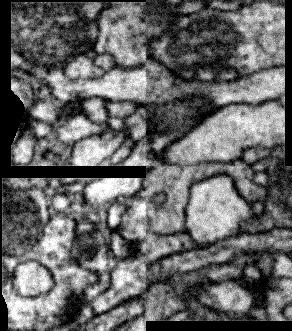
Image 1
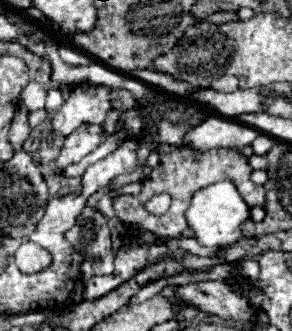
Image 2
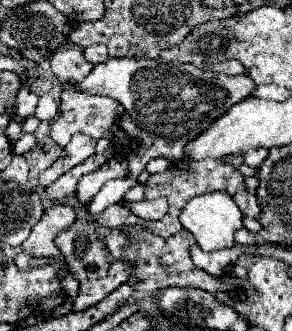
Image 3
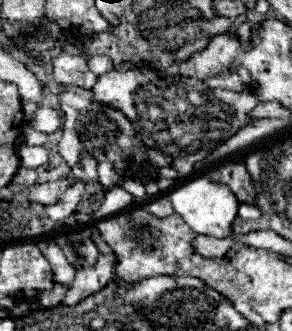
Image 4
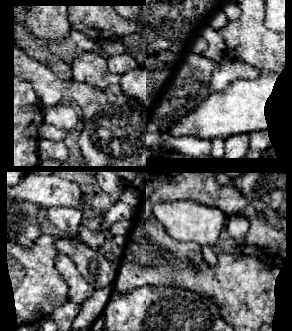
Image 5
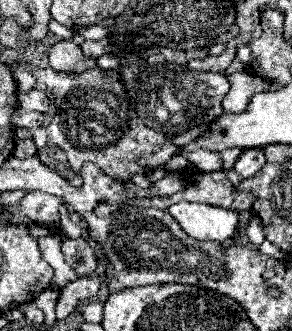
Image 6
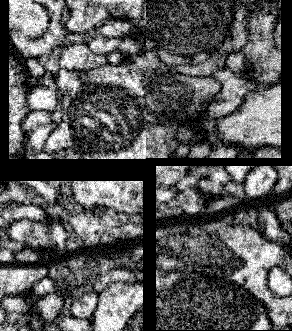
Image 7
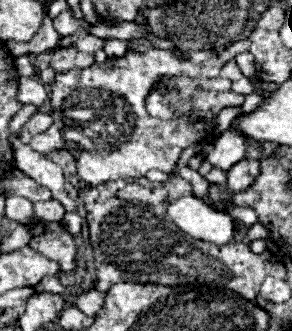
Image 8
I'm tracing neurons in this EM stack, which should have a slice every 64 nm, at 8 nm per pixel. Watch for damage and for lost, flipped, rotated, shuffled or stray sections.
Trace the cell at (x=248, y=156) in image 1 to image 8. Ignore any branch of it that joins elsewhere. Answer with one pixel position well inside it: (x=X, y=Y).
(x=239, y=178)

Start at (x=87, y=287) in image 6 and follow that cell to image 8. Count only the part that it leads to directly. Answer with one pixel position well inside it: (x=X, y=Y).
(x=42, y=308)

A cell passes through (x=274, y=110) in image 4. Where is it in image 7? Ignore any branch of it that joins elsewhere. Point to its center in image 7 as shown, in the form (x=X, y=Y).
(x=235, y=86)

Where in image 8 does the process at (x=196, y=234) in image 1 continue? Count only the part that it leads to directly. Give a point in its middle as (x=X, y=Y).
(x=202, y=223)

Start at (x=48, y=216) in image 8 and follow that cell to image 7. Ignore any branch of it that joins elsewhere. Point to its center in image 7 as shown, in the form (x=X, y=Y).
(x=58, y=234)

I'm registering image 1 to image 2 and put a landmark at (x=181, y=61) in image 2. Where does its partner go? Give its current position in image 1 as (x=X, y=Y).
(x=177, y=52)

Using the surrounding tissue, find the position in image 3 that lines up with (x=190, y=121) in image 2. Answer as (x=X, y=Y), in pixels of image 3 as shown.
(x=183, y=136)

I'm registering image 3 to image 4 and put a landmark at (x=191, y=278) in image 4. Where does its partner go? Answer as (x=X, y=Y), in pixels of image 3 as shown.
(x=195, y=288)

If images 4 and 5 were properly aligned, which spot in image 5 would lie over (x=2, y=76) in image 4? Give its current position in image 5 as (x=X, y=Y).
(x=20, y=78)

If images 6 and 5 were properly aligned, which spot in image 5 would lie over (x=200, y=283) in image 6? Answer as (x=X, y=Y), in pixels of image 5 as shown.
(x=185, y=285)

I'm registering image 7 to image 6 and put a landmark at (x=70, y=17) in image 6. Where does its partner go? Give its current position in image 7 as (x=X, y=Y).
(x=80, y=16)

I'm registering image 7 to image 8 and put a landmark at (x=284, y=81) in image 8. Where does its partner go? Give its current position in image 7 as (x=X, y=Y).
(x=275, y=82)

